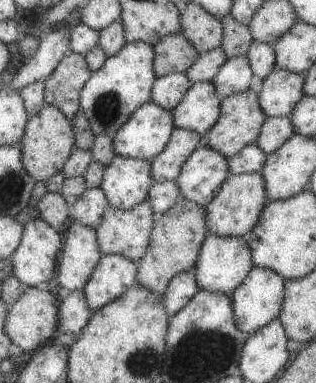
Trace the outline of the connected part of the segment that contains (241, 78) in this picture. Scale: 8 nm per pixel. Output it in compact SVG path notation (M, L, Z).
M244 55L231 57L219 67L217 73L210 79L217 97L221 100L249 87L252 71Z

